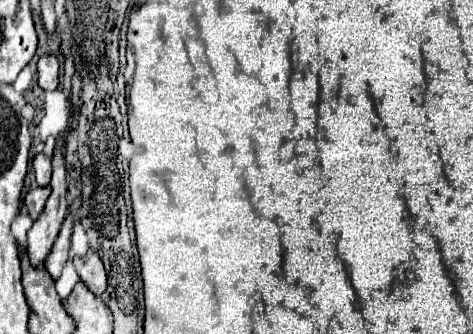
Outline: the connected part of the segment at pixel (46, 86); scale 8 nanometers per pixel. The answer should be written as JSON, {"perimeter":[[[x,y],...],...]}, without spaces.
{"perimeter":[[[45,54],[37,62],[37,84],[43,90],[55,90],[59,84],[59,62],[55,56]]]}

